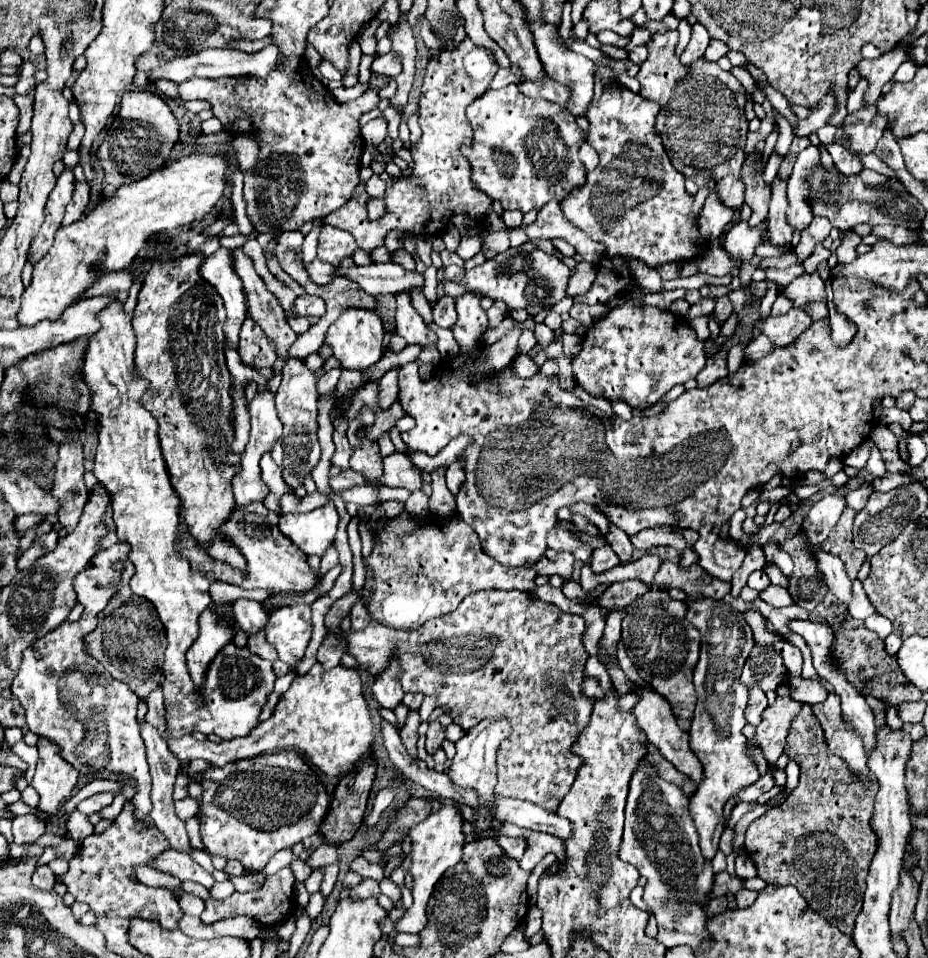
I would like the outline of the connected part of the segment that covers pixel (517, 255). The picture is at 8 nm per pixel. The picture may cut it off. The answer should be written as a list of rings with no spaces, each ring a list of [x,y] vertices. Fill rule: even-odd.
[[[526,243],[522,247],[510,247],[504,253],[484,261],[482,265],[464,273],[464,283],[454,283],[442,279],[440,285],[446,295],[460,297],[468,291],[482,293],[494,301],[504,301],[508,309],[528,309],[528,307],[542,307],[554,305],[566,297],[566,283],[570,277],[570,269],[556,257],[540,251],[536,245]]]

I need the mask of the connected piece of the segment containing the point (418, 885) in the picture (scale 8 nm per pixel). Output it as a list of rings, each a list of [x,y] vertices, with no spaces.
[[[444,805],[440,811],[428,815],[426,821],[414,825],[410,829],[410,837],[412,837],[412,867],[410,873],[414,877],[414,905],[410,909],[406,909],[406,915],[396,923],[396,931],[404,931],[404,933],[420,933],[422,927],[426,925],[426,903],[434,891],[434,885],[438,883],[438,879],[444,875],[444,871],[448,867],[454,867],[460,859],[462,859],[462,849],[466,843],[464,831],[464,817],[458,805]]]

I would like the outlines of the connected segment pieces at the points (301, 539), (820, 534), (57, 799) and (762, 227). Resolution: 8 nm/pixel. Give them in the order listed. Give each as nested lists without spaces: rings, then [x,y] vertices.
[[[328,503],[310,513],[280,515],[278,527],[306,555],[322,557],[326,549],[334,543],[338,527],[338,511],[334,503]]]
[[[824,495],[810,507],[802,523],[802,531],[808,535],[812,545],[820,545],[830,535],[832,527],[838,523],[844,509],[846,499],[836,495]]]
[[[40,737],[36,747],[40,757],[36,763],[32,787],[40,795],[38,809],[54,815],[60,811],[62,801],[72,795],[72,789],[78,781],[78,771],[62,759],[62,755],[58,753],[58,745],[46,741],[46,737]]]
[[[742,223],[740,227],[732,227],[726,235],[726,249],[742,259],[740,265],[740,279],[744,285],[750,285],[752,281],[752,273],[754,273],[754,265],[750,263],[752,257],[756,255],[756,247],[762,245],[766,241],[766,223],[760,223],[756,227],[750,227],[748,223]]]

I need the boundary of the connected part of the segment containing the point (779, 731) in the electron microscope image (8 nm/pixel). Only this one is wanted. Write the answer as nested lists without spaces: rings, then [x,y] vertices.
[[[786,673],[782,685],[776,689],[776,703],[770,705],[764,715],[762,723],[756,727],[754,741],[760,743],[766,761],[776,763],[776,759],[782,755],[786,747],[786,737],[790,731],[790,721],[800,713],[802,703],[794,701],[790,695],[790,675]]]

